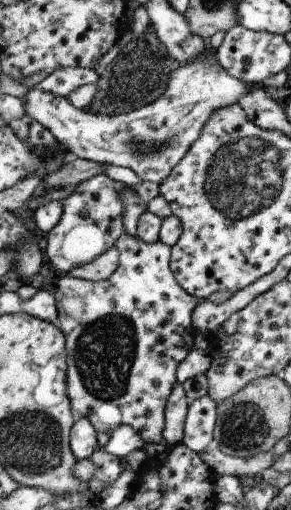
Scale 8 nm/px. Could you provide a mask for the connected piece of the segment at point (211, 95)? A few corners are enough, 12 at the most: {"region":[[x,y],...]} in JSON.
{"region":[[209,45],[136,111],[92,115],[35,85],[25,95],[77,158],[161,184],[240,81]]}

